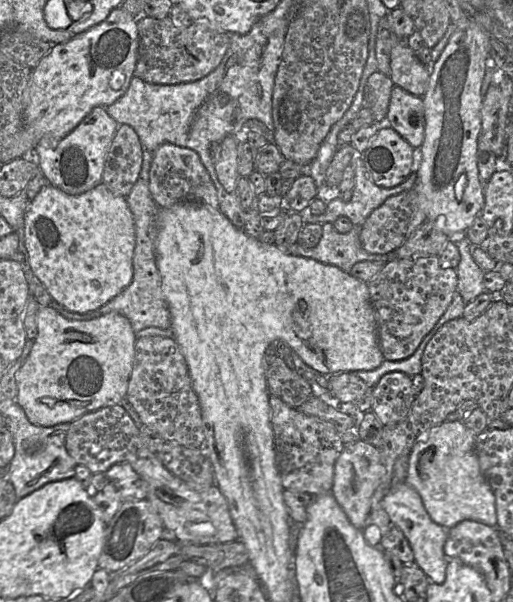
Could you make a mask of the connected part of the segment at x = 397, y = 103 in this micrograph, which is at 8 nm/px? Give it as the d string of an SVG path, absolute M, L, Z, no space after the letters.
M394 85L391 91L387 117L391 127L412 147L424 140L425 110L423 99Z

